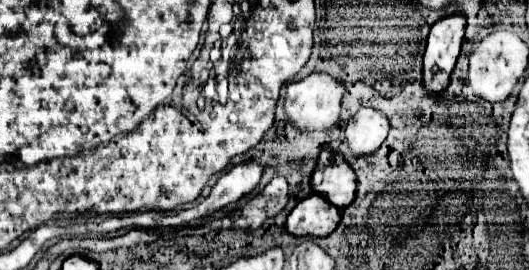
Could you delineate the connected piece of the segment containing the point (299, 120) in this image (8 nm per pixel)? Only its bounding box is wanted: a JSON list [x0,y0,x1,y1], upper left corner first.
[285,73,343,133]

